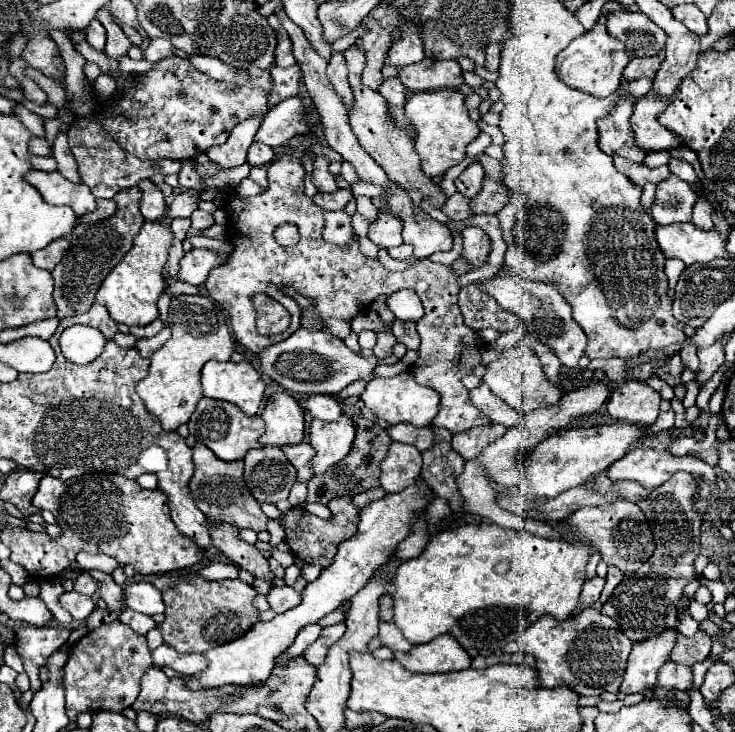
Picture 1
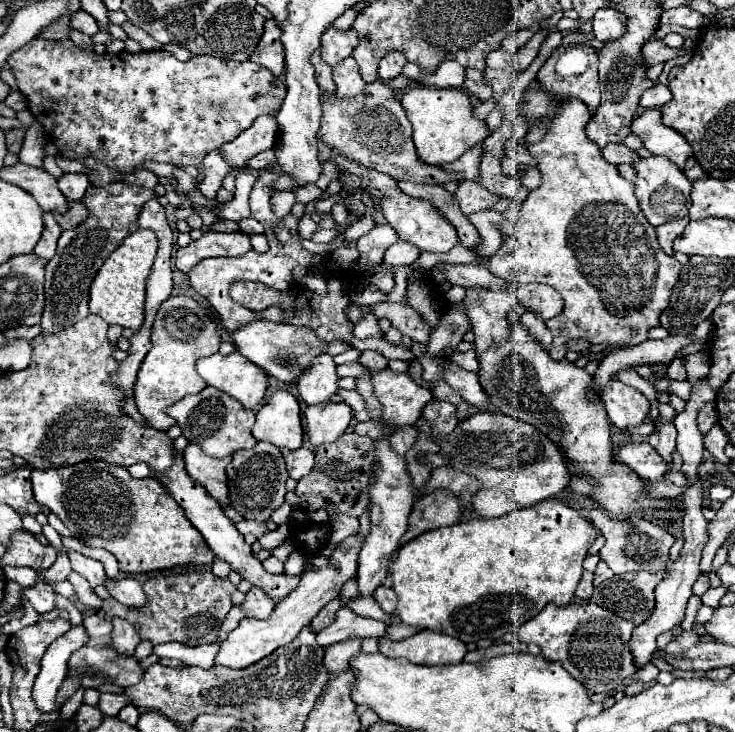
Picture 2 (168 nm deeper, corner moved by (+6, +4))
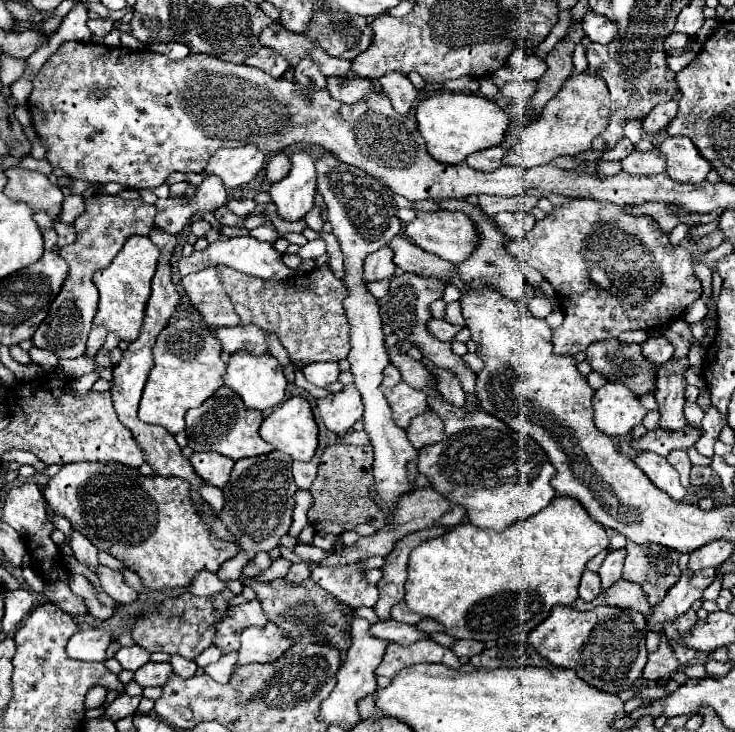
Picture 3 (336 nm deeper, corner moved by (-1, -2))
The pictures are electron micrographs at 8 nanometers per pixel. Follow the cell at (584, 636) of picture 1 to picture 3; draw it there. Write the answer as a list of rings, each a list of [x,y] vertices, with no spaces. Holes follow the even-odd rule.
[[[555,606],[549,618],[529,634],[529,644],[551,664],[575,670],[589,686],[619,694],[643,676],[647,664],[645,636],[645,616],[635,610],[597,606],[589,612],[577,612],[571,606]]]

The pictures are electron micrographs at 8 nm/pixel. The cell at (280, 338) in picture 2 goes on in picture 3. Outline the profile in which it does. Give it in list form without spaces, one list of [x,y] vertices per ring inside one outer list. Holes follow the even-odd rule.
[[[239,324],[239,326],[231,326],[231,328],[217,328],[215,336],[221,342],[223,350],[229,354],[239,352],[239,350],[247,350],[249,354],[255,354],[255,356],[269,354],[269,346],[267,346],[269,332],[255,326],[255,324]]]

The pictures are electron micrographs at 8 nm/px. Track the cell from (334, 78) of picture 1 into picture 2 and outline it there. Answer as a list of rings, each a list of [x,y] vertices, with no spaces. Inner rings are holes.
[[[328,28],[322,36],[322,60],[330,66],[334,66],[334,62],[344,60],[346,56],[352,54],[352,50],[358,46],[358,36],[354,28],[348,30],[338,30],[338,28]]]

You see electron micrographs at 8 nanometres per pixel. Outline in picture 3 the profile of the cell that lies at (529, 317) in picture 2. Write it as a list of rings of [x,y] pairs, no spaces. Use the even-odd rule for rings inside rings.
[[[531,298],[529,300],[529,308],[531,308],[531,314],[535,318],[545,318],[551,312],[551,304],[545,298]]]

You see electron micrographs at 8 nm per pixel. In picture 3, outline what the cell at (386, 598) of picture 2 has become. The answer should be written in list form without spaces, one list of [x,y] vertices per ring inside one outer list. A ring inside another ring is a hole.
[[[405,602],[395,604],[395,608],[391,610],[391,618],[393,618],[393,620],[397,620],[397,622],[405,622],[405,624],[415,624],[415,622],[419,622],[419,620],[421,620],[421,616],[413,614],[413,612],[407,608],[407,604],[405,604]]]

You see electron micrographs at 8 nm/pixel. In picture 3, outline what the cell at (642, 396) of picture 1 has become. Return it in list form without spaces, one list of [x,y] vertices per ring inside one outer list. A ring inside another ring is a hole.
[[[609,382],[593,396],[595,426],[609,436],[625,436],[647,416],[647,408],[641,404],[625,384]]]

